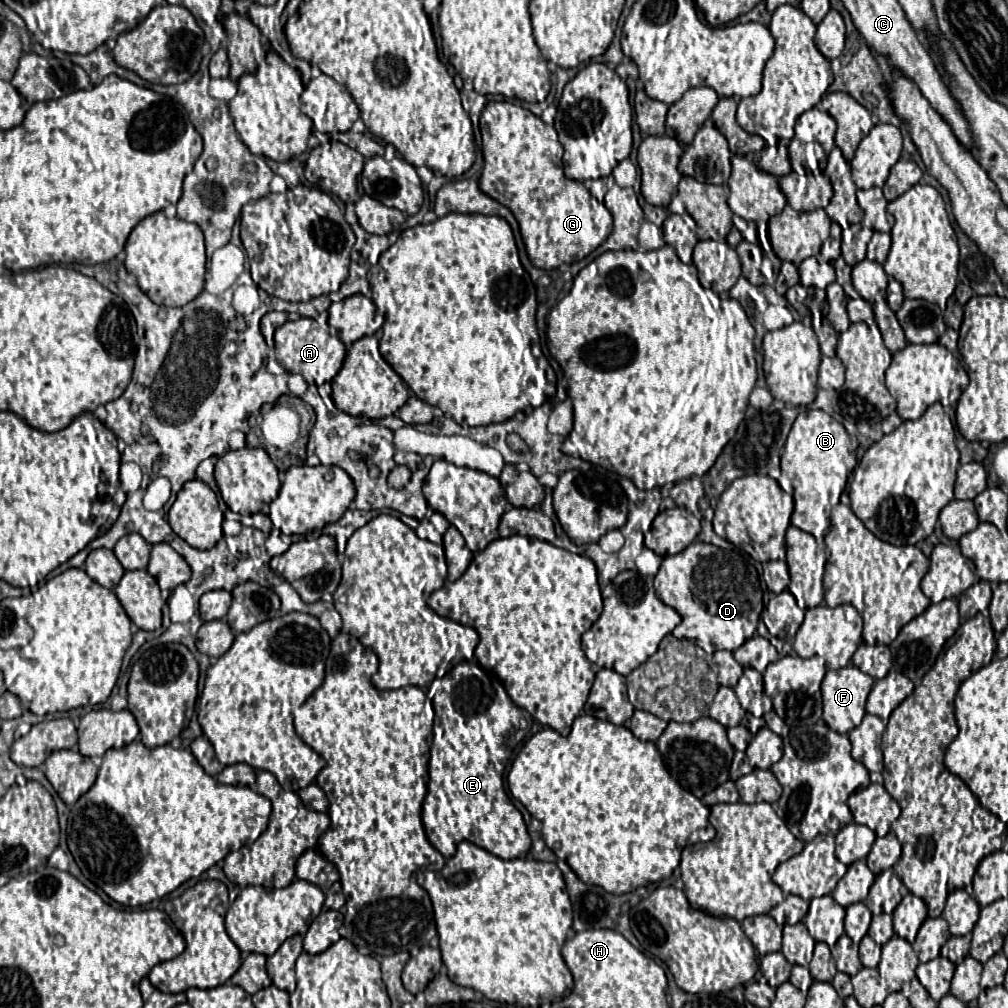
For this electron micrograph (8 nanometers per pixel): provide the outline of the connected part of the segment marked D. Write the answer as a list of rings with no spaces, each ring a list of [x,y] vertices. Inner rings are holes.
[[[701,541],[691,543],[677,555],[663,557],[659,573],[655,575],[655,591],[665,605],[681,615],[681,623],[673,629],[673,635],[677,639],[697,641],[707,655],[713,655],[717,649],[735,651],[741,647],[745,637],[755,633],[763,611],[763,593],[755,567],[745,563],[739,551],[723,551]],[[701,565],[707,565],[709,573],[699,571],[697,567]]]

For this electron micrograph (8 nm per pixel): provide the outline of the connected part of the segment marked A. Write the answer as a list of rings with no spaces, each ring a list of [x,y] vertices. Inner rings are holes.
[[[328,311],[316,318],[301,317],[297,321],[287,321],[275,331],[275,357],[281,367],[289,373],[299,373],[309,385],[329,383],[341,369],[345,359],[345,345],[339,337],[331,335],[328,325]]]

